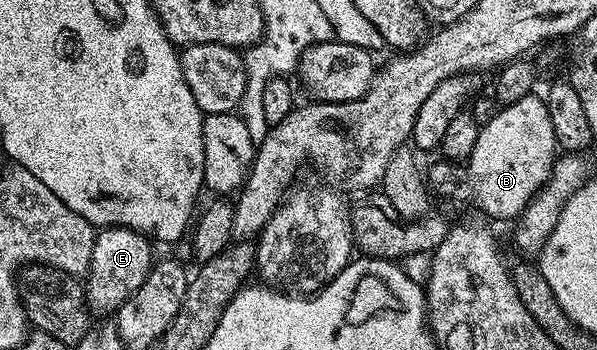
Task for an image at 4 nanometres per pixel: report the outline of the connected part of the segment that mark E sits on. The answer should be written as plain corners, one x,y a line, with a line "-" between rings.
104,227
96,234
91,268
88,269
85,276
85,299
92,312
108,311
108,313
114,313
118,311
119,306
126,299
133,297
133,293
137,293
137,289
141,289
145,277
153,266
151,247
153,248
152,240
128,227

